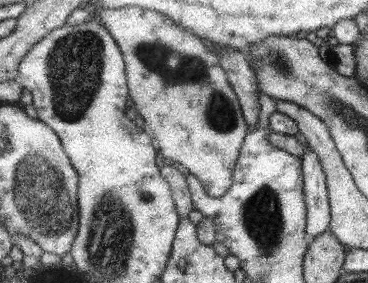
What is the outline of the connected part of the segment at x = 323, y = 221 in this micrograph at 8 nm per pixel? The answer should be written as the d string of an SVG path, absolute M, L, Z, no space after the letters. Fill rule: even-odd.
M307 146L300 157L303 174L303 196L306 201L307 240L328 229L330 213L326 195L326 177L316 153Z

